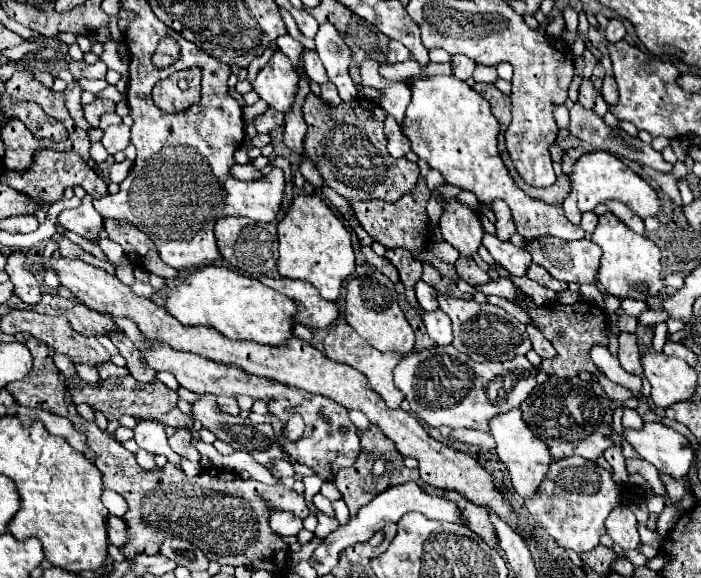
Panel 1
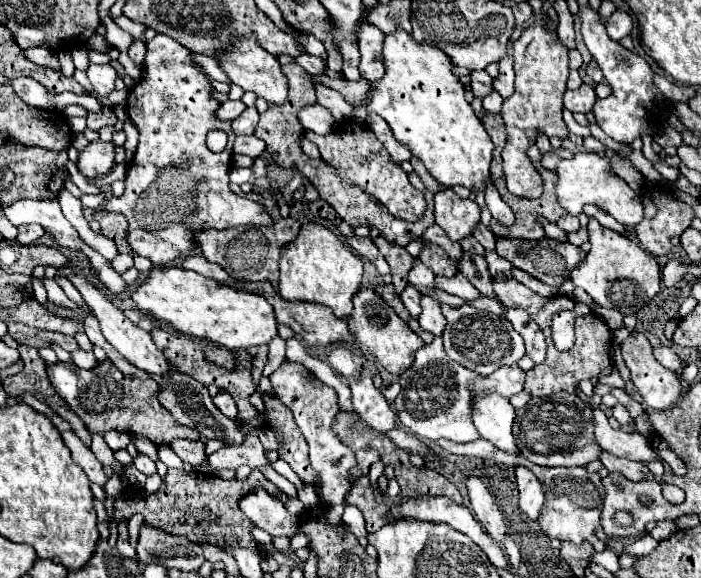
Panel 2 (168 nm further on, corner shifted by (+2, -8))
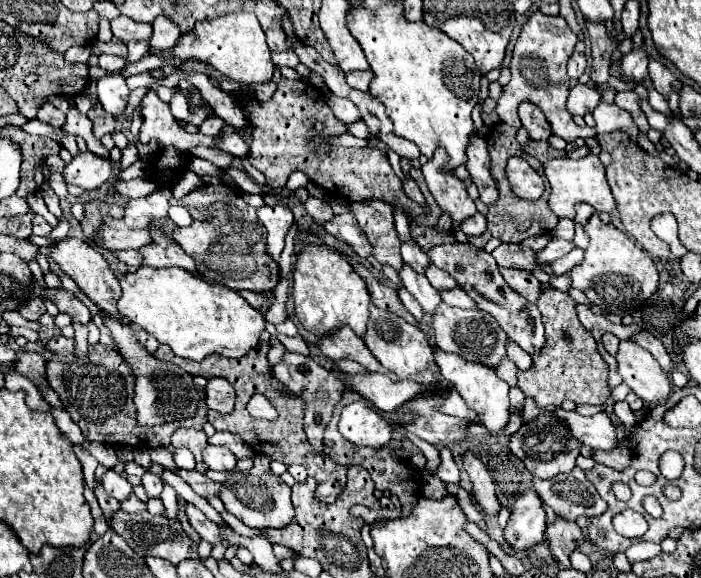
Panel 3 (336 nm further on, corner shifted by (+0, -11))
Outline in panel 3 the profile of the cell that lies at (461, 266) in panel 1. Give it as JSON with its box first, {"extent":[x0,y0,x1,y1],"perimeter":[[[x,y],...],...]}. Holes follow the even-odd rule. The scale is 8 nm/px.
{"extent":[518,287,608,407],"perimeter":[[[550,287],[542,290],[536,305],[542,313],[546,340],[540,353],[532,355],[532,367],[528,371],[518,371],[518,387],[526,397],[534,397],[538,407],[558,407],[564,399],[588,405],[606,403],[608,365],[600,357],[590,331],[578,323],[574,301],[566,293]]]}

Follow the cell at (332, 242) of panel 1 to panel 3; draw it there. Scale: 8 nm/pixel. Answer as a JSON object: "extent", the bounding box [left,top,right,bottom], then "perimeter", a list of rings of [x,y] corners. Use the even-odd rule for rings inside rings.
{"extent":[294,245,370,337],"perimeter":[[[308,245],[294,267],[294,307],[296,317],[302,327],[316,337],[330,335],[342,325],[348,325],[358,337],[364,337],[368,315],[370,315],[370,295],[364,279],[352,269],[352,265],[340,255],[340,251],[326,245]]]}

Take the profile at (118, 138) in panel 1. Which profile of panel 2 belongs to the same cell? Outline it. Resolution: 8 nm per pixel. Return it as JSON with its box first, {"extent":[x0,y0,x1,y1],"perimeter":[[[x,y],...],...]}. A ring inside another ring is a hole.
{"extent":[78,142,114,176],"perimeter":[[[90,142],[90,146],[78,156],[78,170],[86,176],[102,176],[114,166],[114,144],[112,142]]]}

